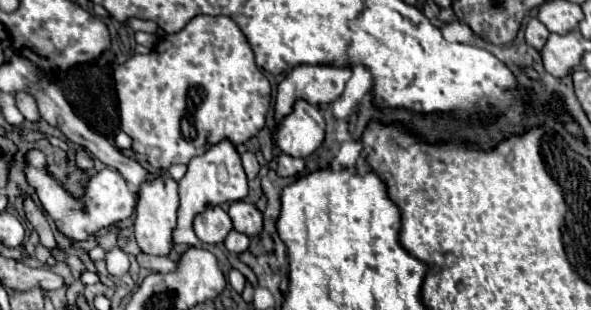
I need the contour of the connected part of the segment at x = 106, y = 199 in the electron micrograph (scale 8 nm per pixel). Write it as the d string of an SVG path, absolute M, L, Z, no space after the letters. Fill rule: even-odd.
M31 149L25 153L25 167L23 173L27 177L27 183L35 189L45 213L55 221L57 229L61 235L65 235L67 239L79 243L79 241L87 241L91 235L95 235L99 229L105 229L113 223L119 223L123 219L129 219L135 211L137 205L137 193L133 193L129 189L129 185L125 183L125 179L113 171L113 169L103 169L95 175L91 175L87 179L87 185L83 187L81 195L73 195L71 191L67 191L49 171L47 171L47 159L45 153L39 149Z

